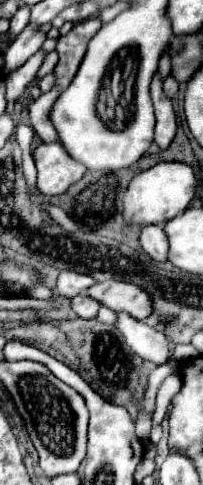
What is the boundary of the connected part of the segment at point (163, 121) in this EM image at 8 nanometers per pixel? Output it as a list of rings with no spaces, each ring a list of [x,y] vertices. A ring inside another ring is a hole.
[[[155,74],[153,82],[151,82],[151,98],[153,98],[153,106],[155,106],[155,118],[157,118],[157,126],[155,126],[155,144],[165,150],[169,148],[171,140],[175,138],[175,112],[173,112],[173,104],[169,98],[163,96],[163,88],[161,88],[161,80]]]

